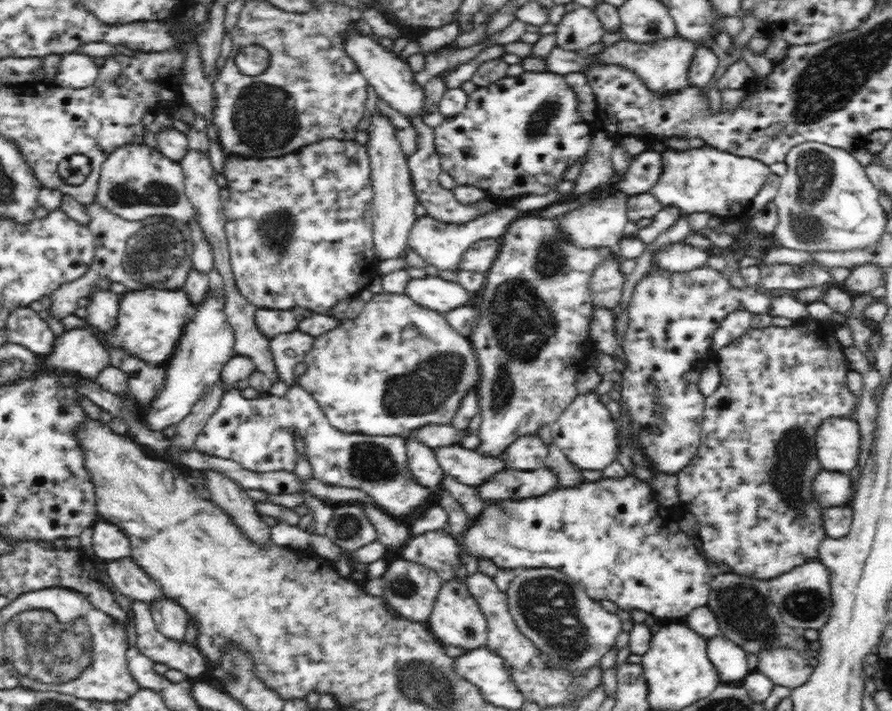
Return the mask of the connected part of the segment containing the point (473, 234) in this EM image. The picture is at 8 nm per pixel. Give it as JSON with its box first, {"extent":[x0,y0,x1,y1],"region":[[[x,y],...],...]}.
{"extent":[407,206,522,272],"region":[[[500,206],[494,212],[485,214],[462,224],[446,223],[428,215],[417,218],[412,230],[410,230],[407,246],[412,247],[427,263],[431,271],[458,272],[461,269],[462,259],[469,248],[478,240],[500,239],[509,227],[510,221],[521,215],[522,212],[514,206]]]}

